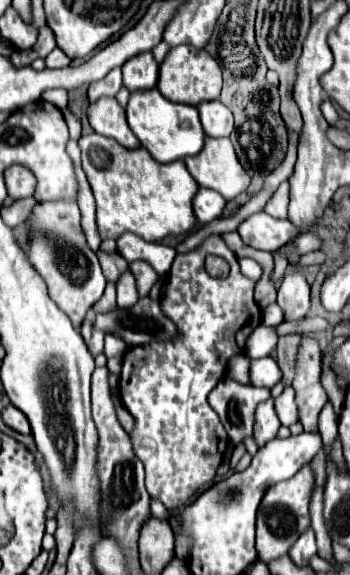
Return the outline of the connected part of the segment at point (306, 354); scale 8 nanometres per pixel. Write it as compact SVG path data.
M304 337L296 361L296 377L292 383L302 413L304 429L318 429L318 413L328 401L326 391L318 381L318 375L320 375L320 347L314 339Z

